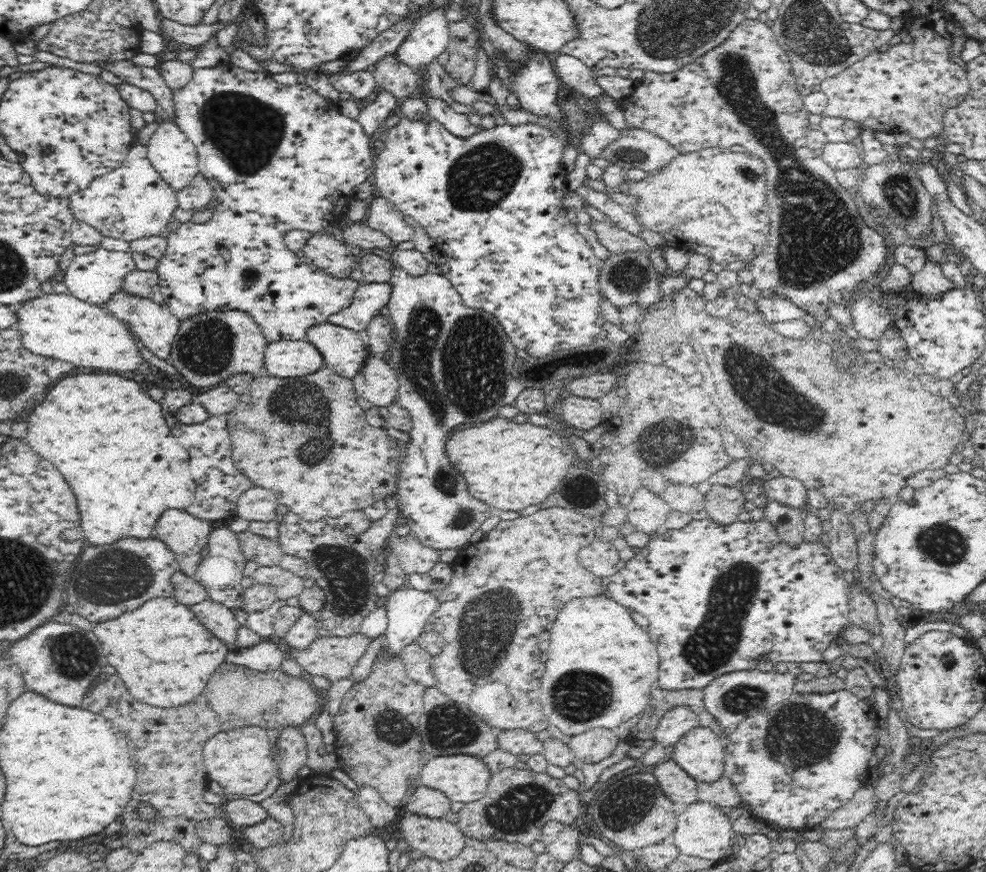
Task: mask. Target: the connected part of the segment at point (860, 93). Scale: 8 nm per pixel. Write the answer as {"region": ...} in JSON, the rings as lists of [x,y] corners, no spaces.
{"region":[[[938,9],[935,12],[935,23],[909,25],[907,33],[914,36],[917,40],[912,43],[904,43],[888,47],[886,52],[877,52],[875,49],[872,54],[864,56],[848,68],[838,72],[836,76],[825,78],[817,87],[822,91],[827,100],[823,115],[832,118],[847,118],[854,120],[864,128],[875,130],[884,129],[886,132],[907,132],[913,139],[923,141],[928,136],[935,136],[942,143],[942,132],[944,131],[942,115],[946,108],[956,107],[964,100],[970,90],[970,81],[966,78],[964,68],[950,62],[950,52],[955,52],[951,48],[952,35],[946,29],[946,22],[951,19],[948,11]]]}

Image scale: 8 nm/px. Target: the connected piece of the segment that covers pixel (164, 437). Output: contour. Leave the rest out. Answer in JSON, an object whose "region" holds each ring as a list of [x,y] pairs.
{"region":[[[78,374],[58,380],[26,420],[28,444],[42,458],[50,460],[72,486],[80,508],[84,538],[94,546],[114,544],[130,536],[150,538],[163,512],[170,508],[184,511],[194,502],[197,484],[190,474],[189,452],[170,434],[162,406],[132,380],[106,374]]]}

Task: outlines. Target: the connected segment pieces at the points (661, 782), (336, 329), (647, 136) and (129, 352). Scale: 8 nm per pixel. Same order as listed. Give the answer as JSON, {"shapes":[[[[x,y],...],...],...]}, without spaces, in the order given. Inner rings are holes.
{"shapes":[[[[673,759],[655,765],[654,777],[665,796],[672,802],[690,805],[697,802],[698,782]]],[[[334,324],[310,328],[306,340],[318,349],[325,367],[347,380],[353,380],[372,354],[363,335]]],[[[628,126],[619,131],[620,136],[602,150],[601,157],[626,171],[634,167],[647,173],[658,172],[678,156],[667,140],[654,133]]],[[[42,294],[27,300],[18,310],[18,326],[24,346],[40,356],[64,360],[84,368],[132,372],[142,364],[140,350],[124,322],[100,306],[86,304],[71,294]]]]}

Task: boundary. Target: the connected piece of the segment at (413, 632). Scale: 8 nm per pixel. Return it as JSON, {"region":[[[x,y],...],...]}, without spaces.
{"region":[[[403,587],[391,590],[386,598],[388,628],[383,645],[386,657],[400,656],[402,649],[416,642],[424,632],[424,624],[439,608],[439,600],[428,593]]]}

